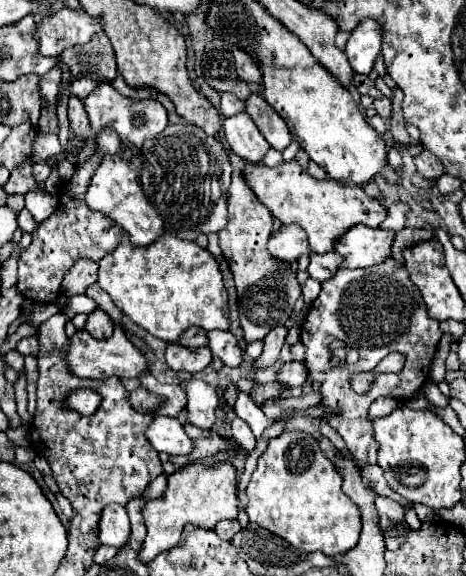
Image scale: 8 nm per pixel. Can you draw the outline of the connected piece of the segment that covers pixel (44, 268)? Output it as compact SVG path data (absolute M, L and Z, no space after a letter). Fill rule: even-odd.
M102 130L102 134L98 134L98 138L96 138L96 144L98 146L96 146L94 154L84 164L80 164L80 168L74 172L74 176L68 182L60 182L56 210L52 212L50 218L46 218L42 224L38 224L38 228L32 232L30 246L22 252L22 256L18 260L16 288L26 300L32 300L32 302L34 300L36 302L58 300L62 278L74 266L76 260L80 260L80 258L102 260L108 254L108 250L98 248L98 240L108 228L116 226L116 222L106 218L106 214L94 212L86 206L86 186L90 184L90 178L94 176L94 170L100 166L102 158L106 154L112 156L112 154L120 152L120 138L118 138L118 134L114 134L114 130Z

